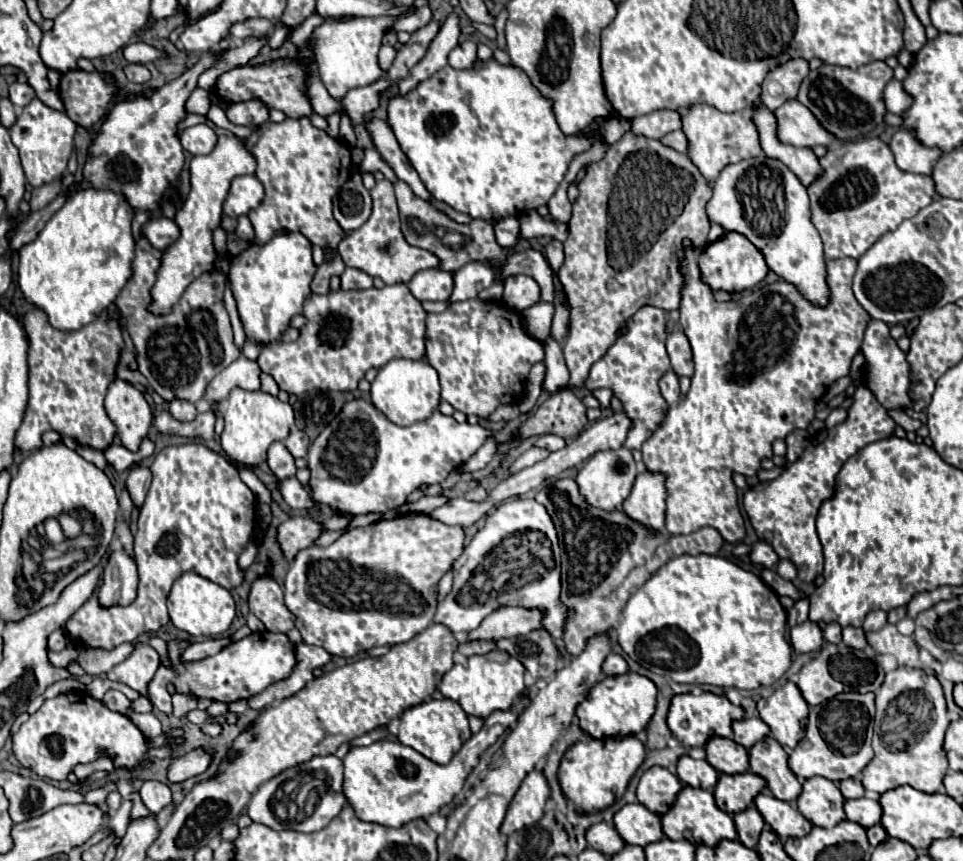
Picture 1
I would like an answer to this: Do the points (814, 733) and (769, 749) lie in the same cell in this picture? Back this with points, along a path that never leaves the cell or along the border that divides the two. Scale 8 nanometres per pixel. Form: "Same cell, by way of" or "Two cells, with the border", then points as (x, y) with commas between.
Two cells, with the border (789, 751), (788, 768), (791, 769), (791, 771), (798, 777), (798, 780), (802, 781)

